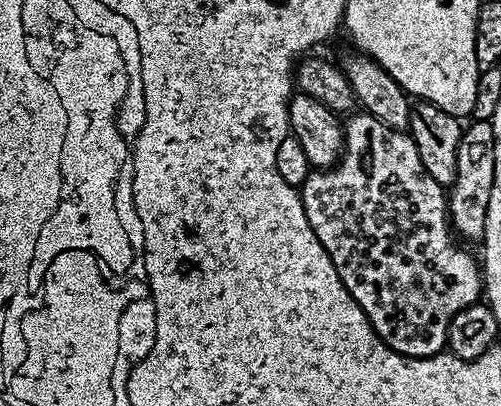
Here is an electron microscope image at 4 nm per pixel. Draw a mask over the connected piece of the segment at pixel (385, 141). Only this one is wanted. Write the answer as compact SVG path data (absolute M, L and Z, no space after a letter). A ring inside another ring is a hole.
M365 111L351 112L345 118L344 128L346 138L342 148L342 158L339 159L338 164L332 169L311 171L306 176L305 183L300 187L308 223L312 223L312 231L316 231L316 239L320 239L320 243L324 243L324 251L328 251L328 255L332 259L332 267L336 267L336 275L340 275L340 283L344 283L348 295L352 295L352 299L356 299L356 303L360 303L364 315L368 315L368 323L372 323L376 335L380 335L380 339L388 348L405 357L431 357L441 353L446 349L448 323L452 323L452 315L456 315L456 311L464 311L464 307L479 304L480 298L483 296L484 278L479 262L475 258L474 262L461 249L463 246L456 240L450 224L447 190L440 183L436 183L436 179L432 179L432 175L428 175L428 171L424 171L424 163L420 163L416 143L410 137L409 132L388 127L384 123L380 123L380 119L376 119L371 113Z

